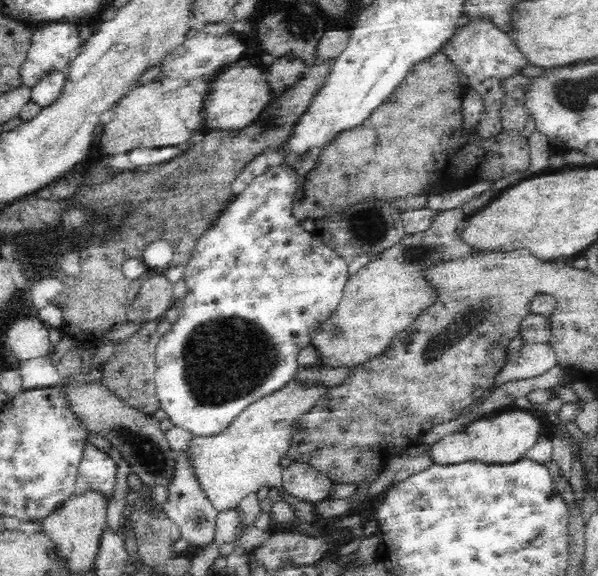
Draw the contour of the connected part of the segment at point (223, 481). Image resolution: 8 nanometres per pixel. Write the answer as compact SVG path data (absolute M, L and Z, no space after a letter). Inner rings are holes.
M299 379L290 380L284 387L252 402L239 413L221 433L209 437L194 437L185 450L195 465L195 477L217 512L237 507L246 495L257 493L262 486L277 488L280 499L291 504L297 518L310 523L320 520L314 503L292 497L282 486L281 459L288 456L291 432L298 417L309 412L325 393L325 385L303 385Z

